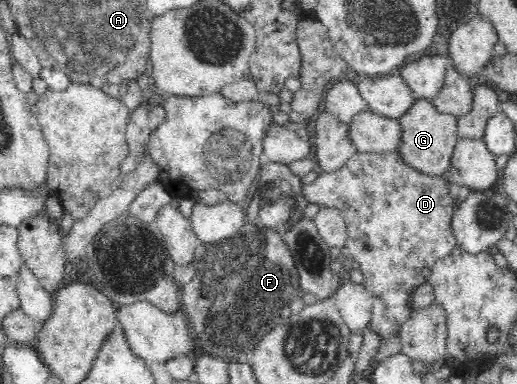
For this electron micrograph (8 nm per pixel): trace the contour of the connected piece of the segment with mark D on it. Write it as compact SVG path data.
M396 151L382 152L382 153L360 153L354 152L344 165L341 165L337 170L332 172L323 172L318 175L315 181L312 181L310 185L301 185L301 196L312 205L319 205L321 207L338 207L342 214L344 211L350 215L352 213L352 223L358 225L358 233L347 233L348 237L345 246L350 250L350 259L359 263L359 269L363 273L363 286L373 295L373 306L371 311L371 320L368 323L368 327L378 334L381 341L384 341L388 336L396 335L400 330L401 325L408 319L408 316L412 313L412 308L408 306L410 301L408 293L414 289L414 287L422 284L425 280L422 276L424 269L432 269L432 266L440 259L440 257L446 257L446 255L454 251L456 245L458 245L456 238L453 236L451 230L451 217L453 211L456 208L457 201L453 200L447 191L449 181L445 176L430 176L424 175L408 167L405 163L401 163L399 155Z

